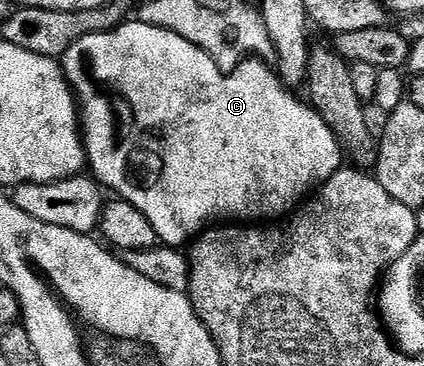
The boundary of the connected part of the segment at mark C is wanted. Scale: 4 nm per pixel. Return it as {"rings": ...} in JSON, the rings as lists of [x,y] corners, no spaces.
{"rings":[[[137,18],[128,19],[112,32],[98,32],[82,36],[61,57],[63,76],[75,93],[79,115],[81,117],[81,135],[85,164],[90,175],[104,189],[112,188],[114,195],[120,200],[129,202],[149,218],[153,230],[157,230],[160,241],[176,250],[182,249],[192,238],[198,237],[208,226],[220,221],[227,222],[275,222],[288,214],[294,213],[305,197],[320,184],[324,184],[334,172],[340,171],[345,164],[345,153],[339,147],[339,139],[325,126],[325,122],[315,113],[310,103],[290,96],[288,89],[274,71],[271,72],[266,63],[258,58],[243,59],[234,71],[223,71],[215,64],[214,59],[205,50],[193,42],[178,36],[167,29],[146,25]]]}

